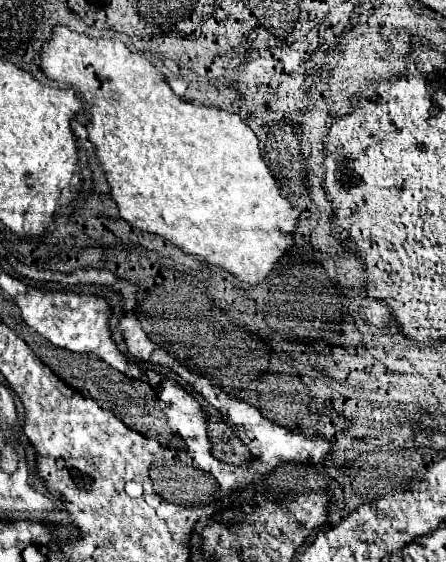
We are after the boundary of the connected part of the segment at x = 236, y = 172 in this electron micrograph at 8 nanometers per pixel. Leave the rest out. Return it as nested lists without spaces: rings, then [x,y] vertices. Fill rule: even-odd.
[[[56,25],[52,31],[52,37],[44,43],[42,51],[40,51],[40,71],[58,83],[68,83],[72,89],[80,91],[80,99],[82,103],[90,109],[90,125],[86,125],[88,131],[88,141],[94,145],[96,149],[96,159],[102,165],[102,171],[106,175],[106,181],[110,185],[110,195],[116,201],[118,209],[120,209],[120,217],[124,221],[128,221],[134,227],[140,227],[142,231],[150,231],[156,235],[162,235],[164,239],[168,239],[170,243],[178,245],[180,249],[184,249],[186,253],[192,255],[202,255],[204,259],[212,257],[212,263],[230,271],[232,275],[236,275],[240,281],[246,281],[250,285],[260,283],[270,269],[274,267],[274,263],[282,257],[282,253],[292,245],[292,233],[296,231],[296,223],[298,223],[298,211],[294,211],[294,207],[290,207],[290,201],[286,201],[286,197],[282,197],[282,191],[278,189],[274,175],[270,173],[268,165],[262,161],[260,157],[260,149],[258,149],[258,137],[254,135],[254,131],[240,119],[240,115],[230,113],[226,109],[218,109],[218,107],[208,107],[208,105],[196,105],[190,101],[180,99],[170,85],[166,83],[164,75],[140,53],[132,53],[122,41],[110,39],[94,39],[76,31],[70,31],[64,25]]]

